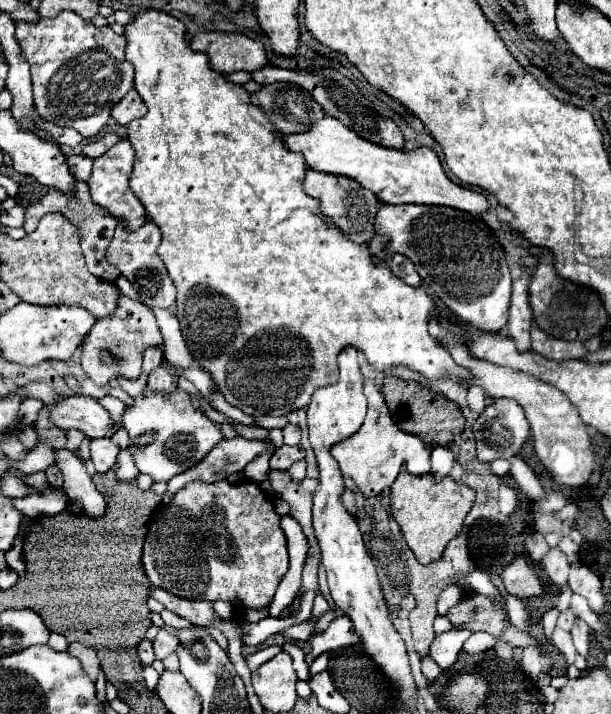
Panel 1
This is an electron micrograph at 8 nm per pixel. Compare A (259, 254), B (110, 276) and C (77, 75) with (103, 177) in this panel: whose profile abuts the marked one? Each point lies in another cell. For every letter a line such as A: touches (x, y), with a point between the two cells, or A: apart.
A: touches (130, 176)
B: touches (100, 206)
C: apart

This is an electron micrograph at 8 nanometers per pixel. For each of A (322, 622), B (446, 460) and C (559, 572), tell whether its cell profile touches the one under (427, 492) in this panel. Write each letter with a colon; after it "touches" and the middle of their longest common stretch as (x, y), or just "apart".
A: apart
B: touches (437, 480)
C: apart

